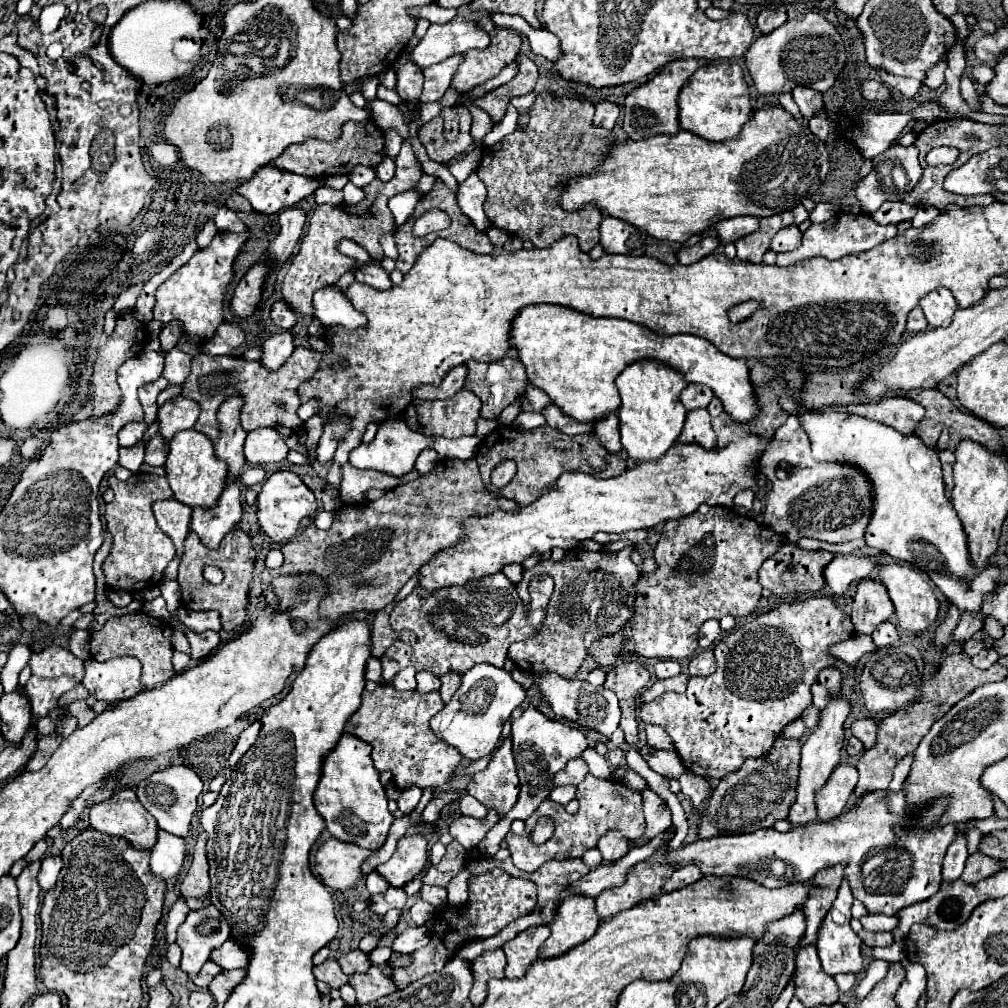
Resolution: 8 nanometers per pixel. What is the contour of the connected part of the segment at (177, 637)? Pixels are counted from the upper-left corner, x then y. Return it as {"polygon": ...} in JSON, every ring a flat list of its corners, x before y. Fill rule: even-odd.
{"polygon":[[174,630,172,634,172,646,174,650,180,650,180,652,188,652,190,650,190,644,188,644,188,638,182,630]]}

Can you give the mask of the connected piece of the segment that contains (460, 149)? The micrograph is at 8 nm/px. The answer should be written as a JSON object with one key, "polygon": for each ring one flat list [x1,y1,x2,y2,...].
{"polygon":[[460,104,456,106,456,112,460,116,460,136,450,144,442,136,442,124,444,124,442,116,436,116,436,118,432,118,430,122,426,122,422,126,422,132,420,132,418,138,422,140,428,156,434,162,446,164,452,158,458,158,460,154,464,154,466,148,470,146,472,115,466,107]]}

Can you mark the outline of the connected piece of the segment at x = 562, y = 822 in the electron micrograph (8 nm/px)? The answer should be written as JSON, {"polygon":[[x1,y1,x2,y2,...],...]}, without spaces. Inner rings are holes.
{"polygon":[[588,774,586,780,578,786,578,802,580,802,578,812,568,814,564,810,564,806,554,804,552,800,544,800,536,808,536,812,526,820,524,834,520,834,520,836,512,834,512,832,506,834,506,842,508,842,510,854,512,854,512,862,520,870,534,872,548,860,580,858,588,848,596,846,596,842,600,840,602,834,606,834,612,828,620,830,632,842,642,840,642,836,644,836,644,814,642,814,642,796,640,796,640,792,636,792,632,788,626,788,624,784,620,784,616,780,602,780,602,778,596,778,596,776],[542,816,554,820,554,834,548,842,534,844,530,840,530,834,532,834,534,826,538,824,538,820]]}

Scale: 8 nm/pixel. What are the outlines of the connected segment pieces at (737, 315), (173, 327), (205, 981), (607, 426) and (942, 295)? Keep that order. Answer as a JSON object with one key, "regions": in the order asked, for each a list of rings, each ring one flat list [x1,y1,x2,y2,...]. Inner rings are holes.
{"regions":[[[746,302,746,304,740,304,740,306,736,306,736,308,732,308,730,312,728,312,728,316,730,316,730,320,732,322,740,322,740,320,744,320,744,318,748,318,750,316,750,312,752,310,756,310,756,302]],[[168,324,162,332,160,332,160,344,162,344,162,350,168,352,176,346,176,342,180,340,182,332,180,332,180,324]],[[208,962,208,964,204,964,204,968,200,970,200,976,196,976,196,978,192,978,192,980,194,980,196,986,208,988,208,984,212,982,212,978,218,976,220,972,222,972,222,968,220,968,216,962]],[[616,412,608,414,604,420,598,420,598,422,594,424,594,434,598,436,600,444,602,444,608,452,620,452,620,450,622,450,618,424,620,424,620,420,618,420]],[[936,288,932,292,928,292,922,300,920,300,920,308,926,314,926,320,932,328,938,326,950,326,952,322,952,314,958,310,956,306,956,298,948,288]]]}

